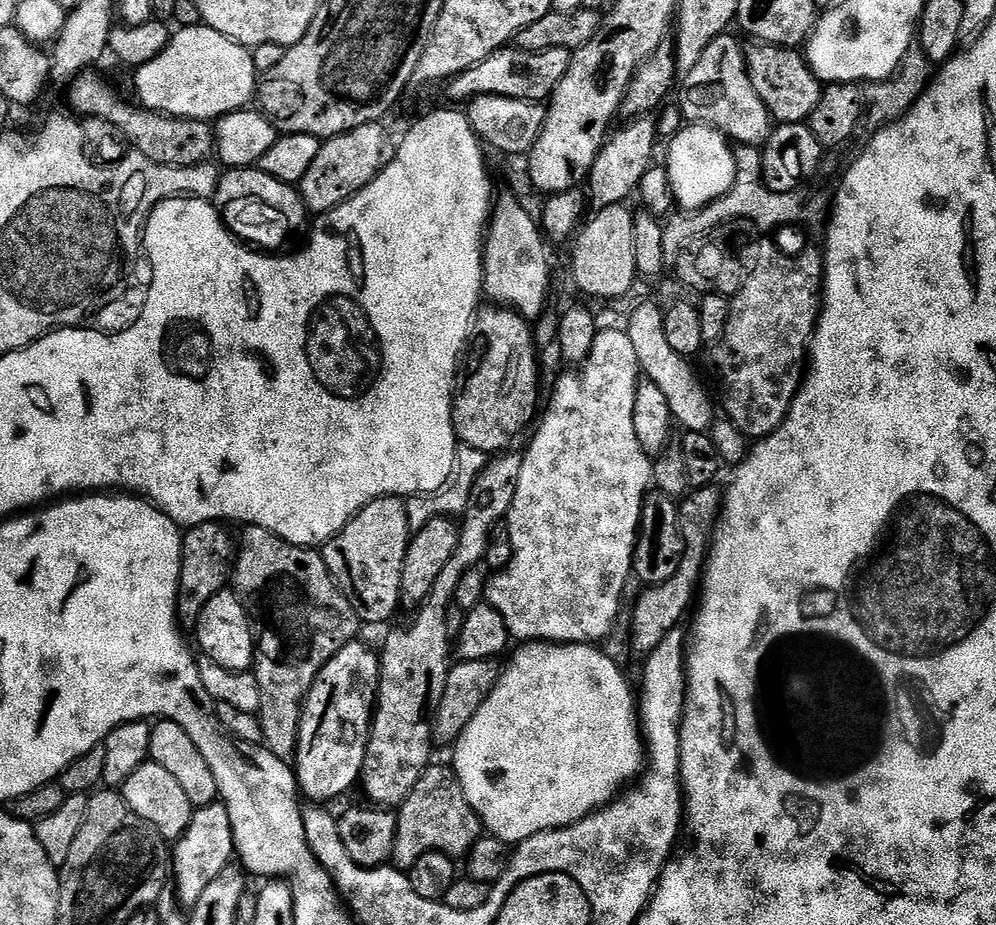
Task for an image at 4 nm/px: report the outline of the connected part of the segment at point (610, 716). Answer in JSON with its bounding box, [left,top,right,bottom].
[454,642,646,846]

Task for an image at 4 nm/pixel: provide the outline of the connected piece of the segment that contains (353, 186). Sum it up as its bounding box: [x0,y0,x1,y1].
[298,123,388,213]

